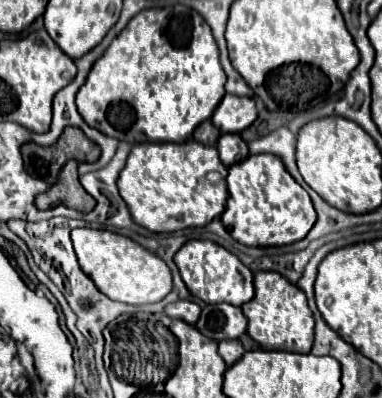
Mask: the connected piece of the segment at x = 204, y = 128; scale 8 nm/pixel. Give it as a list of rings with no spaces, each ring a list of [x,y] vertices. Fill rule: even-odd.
[[[205,120],[205,122],[201,122],[201,124],[195,128],[193,138],[195,138],[197,142],[201,142],[201,144],[215,146],[215,142],[217,142],[217,138],[219,138],[219,130],[211,124],[211,120]]]

